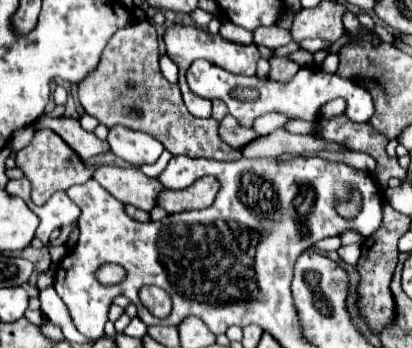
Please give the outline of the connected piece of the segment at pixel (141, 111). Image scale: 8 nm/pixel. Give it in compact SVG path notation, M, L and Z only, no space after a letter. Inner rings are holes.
M141 20L133 26L117 30L117 34L109 40L107 48L103 50L103 56L101 56L97 70L91 74L89 82L83 82L83 86L79 88L79 100L85 108L85 112L91 114L93 118L97 118L107 128L115 126L115 124L123 124L131 130L147 132L153 138L157 138L171 154L185 154L185 156L191 156L191 158L211 158L211 160L239 160L241 158L239 150L233 150L229 144L225 144L219 138L219 134L217 134L219 122L213 120L213 118L201 120L201 118L191 116L187 112L185 104L183 104L179 86L171 84L163 78L163 74L159 72L157 34L155 34L155 26L149 20ZM127 82L133 82L135 88L127 88L125 86Z

